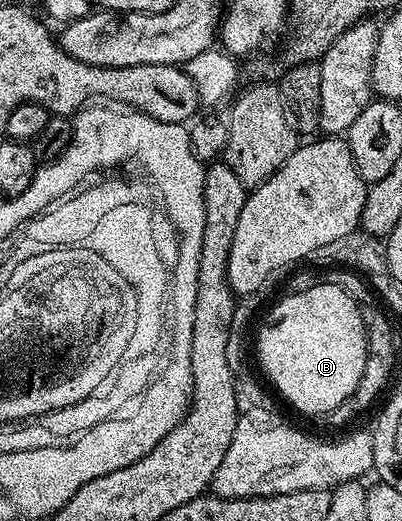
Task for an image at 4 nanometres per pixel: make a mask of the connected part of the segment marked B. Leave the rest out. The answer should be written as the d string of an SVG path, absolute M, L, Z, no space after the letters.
M316 281L304 291L285 296L259 327L259 363L271 378L272 385L279 390L280 397L303 415L325 417L344 403L353 389L357 389L361 373L365 373L366 360L367 334L361 309L353 297L337 285Z

